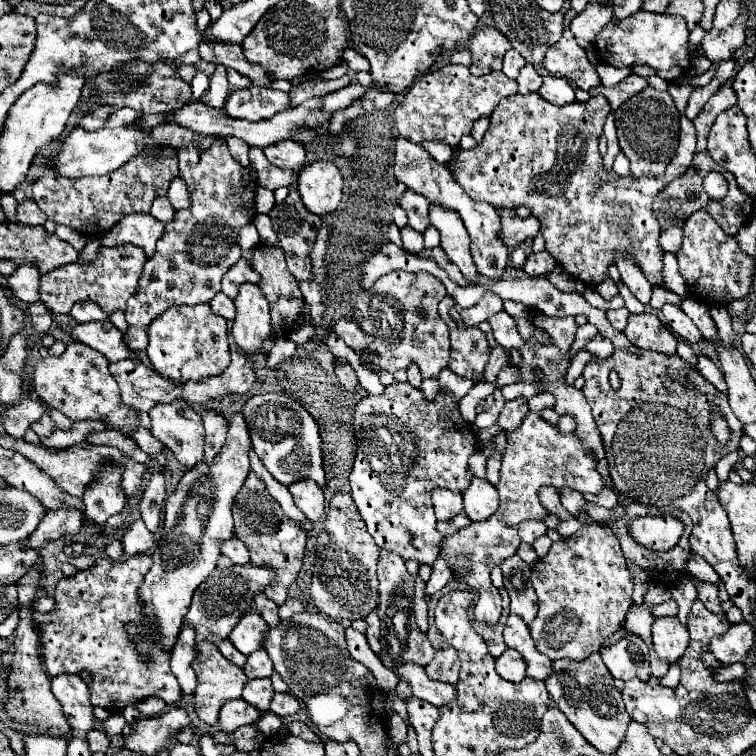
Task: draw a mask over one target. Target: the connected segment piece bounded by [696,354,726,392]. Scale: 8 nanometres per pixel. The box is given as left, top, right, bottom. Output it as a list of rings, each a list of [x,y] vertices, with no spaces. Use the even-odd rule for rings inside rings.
[[[698,354],[698,366],[696,366],[698,370],[700,370],[700,374],[706,378],[706,380],[710,380],[720,392],[726,392],[726,382],[724,382],[724,376],[722,376],[722,372],[718,370],[718,366],[708,358],[708,356],[704,356],[704,354]]]

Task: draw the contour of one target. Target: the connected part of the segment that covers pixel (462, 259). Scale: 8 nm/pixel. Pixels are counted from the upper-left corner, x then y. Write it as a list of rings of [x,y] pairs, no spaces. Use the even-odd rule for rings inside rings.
[[[430,206],[430,222],[440,230],[440,246],[448,254],[448,258],[460,268],[464,278],[468,278],[472,284],[478,284],[478,270],[470,254],[470,240],[468,232],[456,216],[456,212],[440,208],[440,206]]]

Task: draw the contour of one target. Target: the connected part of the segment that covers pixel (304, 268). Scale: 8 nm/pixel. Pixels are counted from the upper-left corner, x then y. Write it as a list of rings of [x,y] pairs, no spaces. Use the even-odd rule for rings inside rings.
[[[292,188],[290,194],[286,196],[284,204],[278,204],[278,206],[272,208],[270,218],[272,218],[274,230],[276,230],[276,234],[278,234],[278,242],[280,242],[280,246],[282,246],[284,252],[286,252],[286,264],[288,264],[290,274],[292,274],[298,282],[300,282],[300,280],[310,282],[310,280],[314,278],[314,274],[312,274],[310,250],[312,250],[312,246],[314,246],[314,242],[316,242],[316,236],[318,236],[318,230],[320,230],[320,226],[322,226],[320,216],[308,212],[308,208],[304,206],[304,202],[302,202],[298,190]]]

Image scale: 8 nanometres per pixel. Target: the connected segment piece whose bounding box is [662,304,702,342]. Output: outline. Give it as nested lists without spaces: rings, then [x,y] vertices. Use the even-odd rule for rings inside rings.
[[[664,304],[662,306],[662,314],[666,318],[666,324],[672,328],[672,332],[680,338],[684,338],[686,342],[698,342],[702,338],[700,330],[696,328],[696,324],[680,310],[680,306],[674,304]]]

